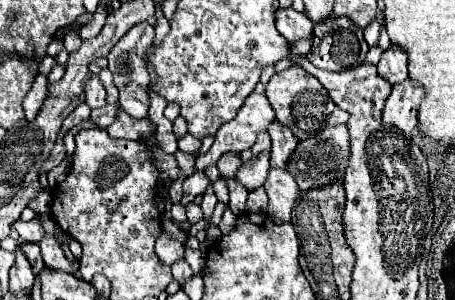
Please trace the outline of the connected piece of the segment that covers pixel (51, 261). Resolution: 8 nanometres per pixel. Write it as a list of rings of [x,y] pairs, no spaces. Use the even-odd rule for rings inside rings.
[[[45,234],[45,240],[39,242],[39,248],[43,252],[43,260],[49,268],[53,270],[62,270],[64,272],[75,272],[79,269],[79,262],[71,262],[63,252],[59,250],[59,246],[53,242],[53,234]]]

